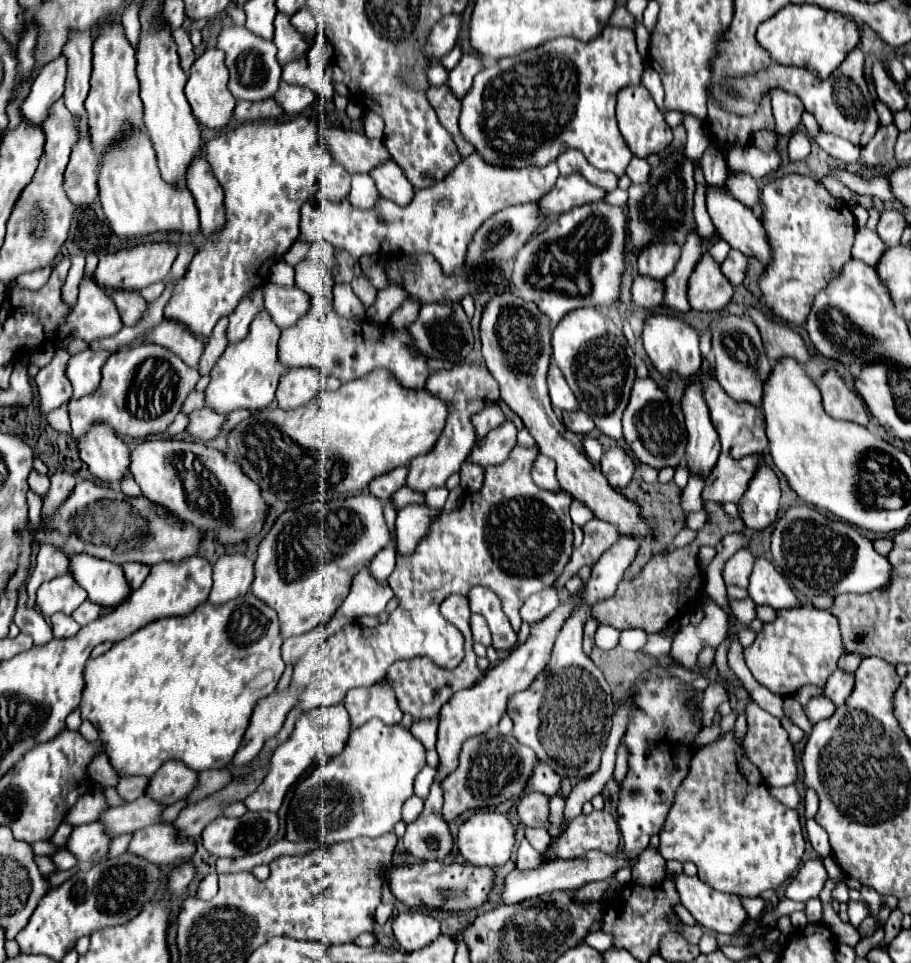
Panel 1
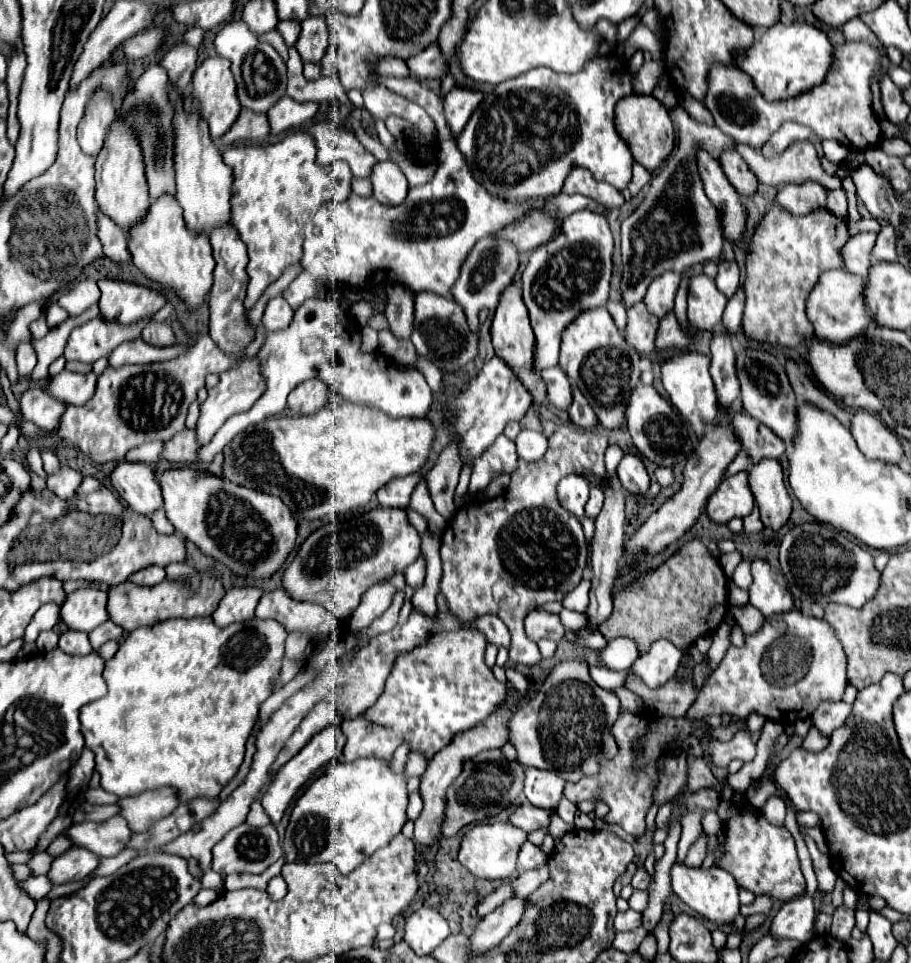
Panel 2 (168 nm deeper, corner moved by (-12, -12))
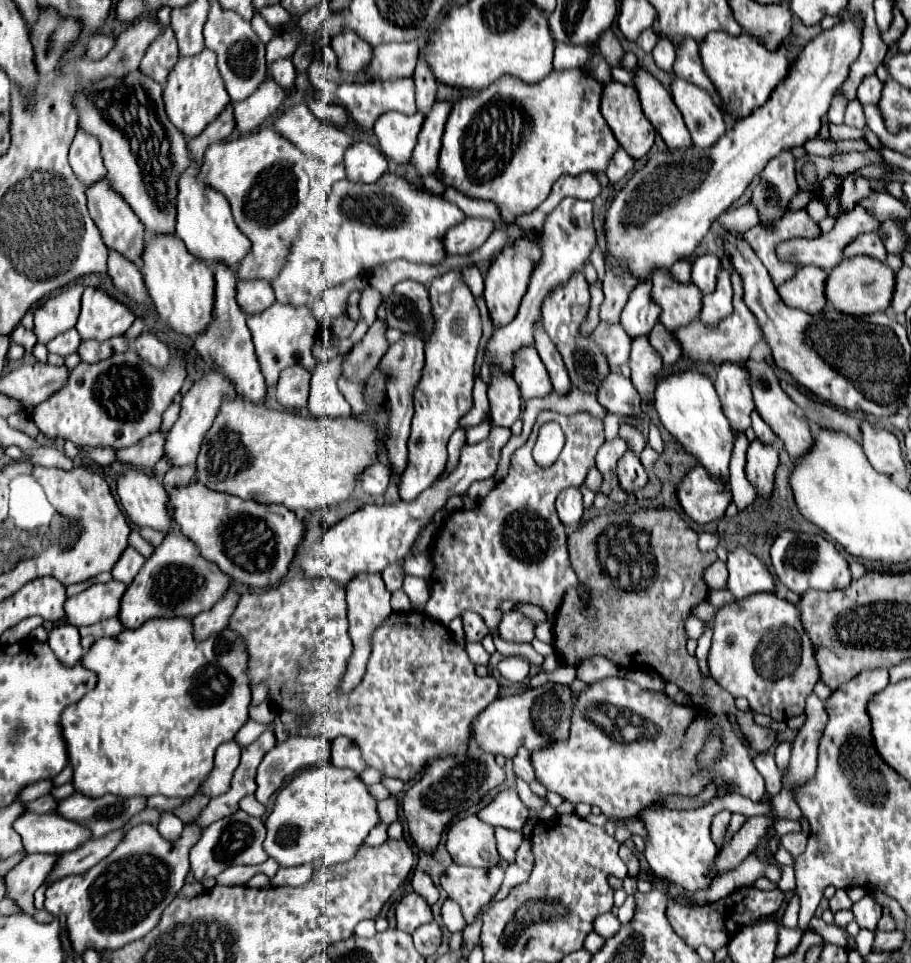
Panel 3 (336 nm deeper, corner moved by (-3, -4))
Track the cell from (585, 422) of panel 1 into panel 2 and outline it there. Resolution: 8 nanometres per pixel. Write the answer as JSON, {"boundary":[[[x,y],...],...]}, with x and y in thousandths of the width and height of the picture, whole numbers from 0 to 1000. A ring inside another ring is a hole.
{"boundary":[[[629,400],[629,418],[622,425],[625,435],[629,441],[640,443],[640,445],[655,445],[655,433],[651,429],[651,425],[647,423],[647,418],[642,416],[642,412],[638,410],[638,406]]]}

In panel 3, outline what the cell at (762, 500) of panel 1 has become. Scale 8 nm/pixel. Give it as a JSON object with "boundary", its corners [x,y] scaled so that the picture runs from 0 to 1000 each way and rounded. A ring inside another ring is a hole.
{"boundary":[[[825,458],[819,470],[819,495],[830,506],[832,516],[843,518],[850,510],[850,489],[854,485],[854,468],[847,462]]]}

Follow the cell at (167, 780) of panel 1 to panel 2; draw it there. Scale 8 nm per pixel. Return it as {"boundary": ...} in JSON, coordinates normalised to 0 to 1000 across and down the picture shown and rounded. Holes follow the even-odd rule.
{"boundary":[[[186,817],[153,823],[150,828],[137,828],[128,832],[131,846],[139,853],[144,863],[161,863],[170,853],[183,848],[194,836],[194,826]]]}

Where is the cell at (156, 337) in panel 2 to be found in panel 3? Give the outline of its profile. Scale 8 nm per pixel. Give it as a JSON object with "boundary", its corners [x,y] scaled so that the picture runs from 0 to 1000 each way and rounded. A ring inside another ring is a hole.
{"boundary":[[[165,344],[156,346],[154,350],[149,350],[147,356],[145,356],[145,362],[158,375],[162,375],[162,377],[167,377],[171,381],[182,381],[184,379],[184,373],[189,371],[184,356],[180,352],[176,352],[173,348],[165,346]]]}

